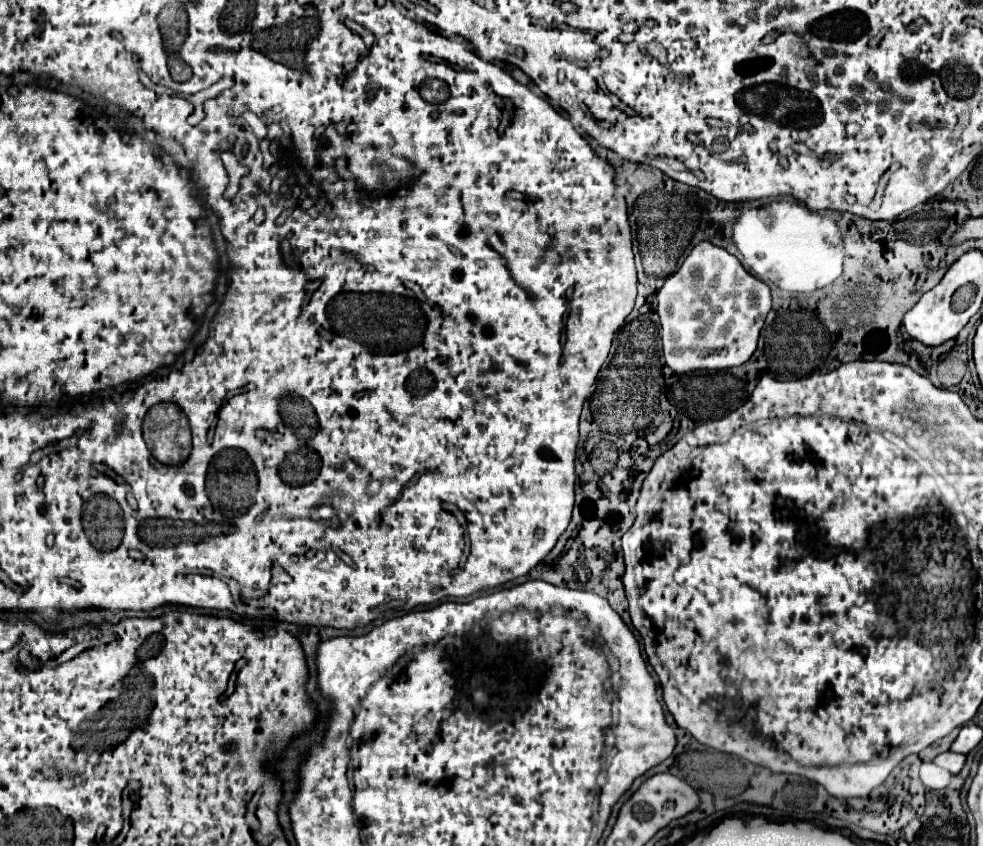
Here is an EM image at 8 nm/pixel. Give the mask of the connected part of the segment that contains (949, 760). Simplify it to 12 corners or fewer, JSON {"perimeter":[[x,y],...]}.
{"perimeter":[[943,752],[933,764],[957,774],[963,768],[965,756]]}

